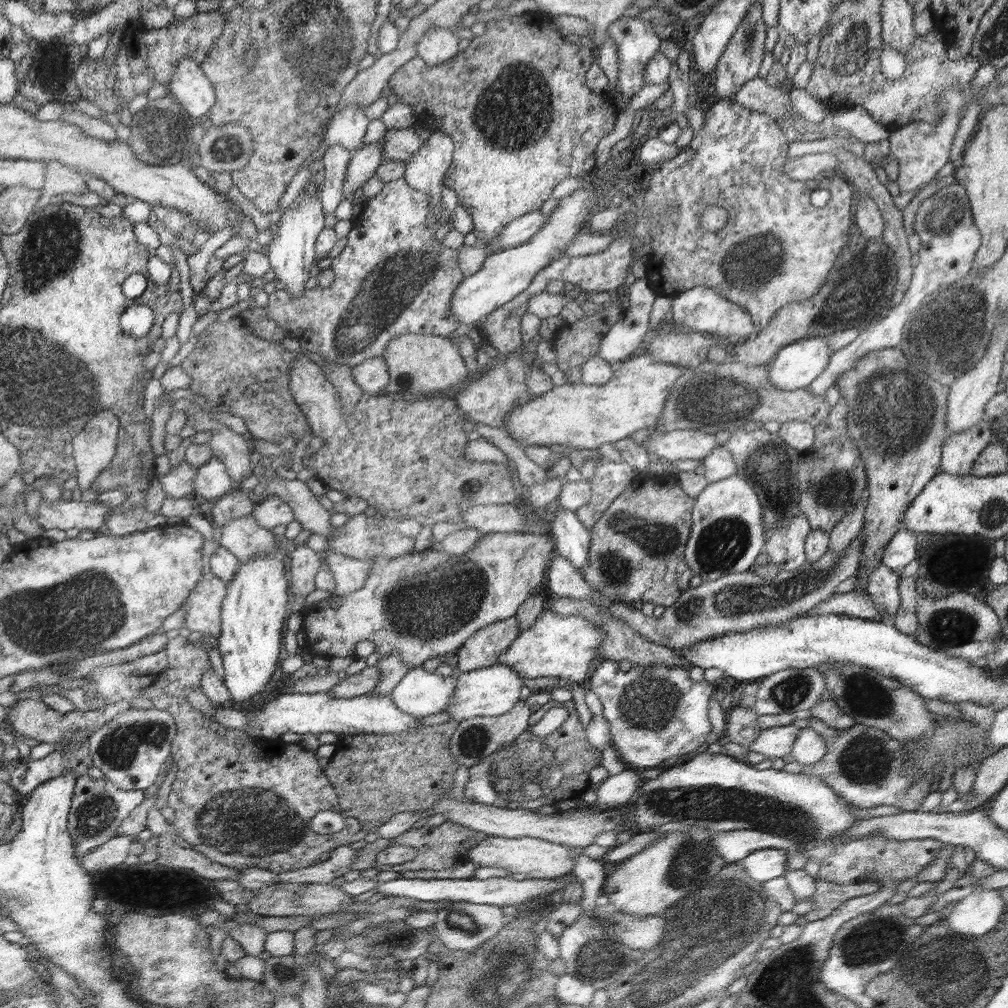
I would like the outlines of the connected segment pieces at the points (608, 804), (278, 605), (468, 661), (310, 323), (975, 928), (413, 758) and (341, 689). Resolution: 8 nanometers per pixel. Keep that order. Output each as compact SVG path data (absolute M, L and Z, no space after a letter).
M633 768L608 777L595 787L598 793L597 808L610 809L630 805L644 779L644 776L636 774Z
M278 545L272 557L258 557L250 563L240 564L233 580L227 583L227 596L223 600L223 634L216 643L223 660L223 683L234 702L248 702L264 692L278 668L282 628L288 614L288 578L284 578L284 562Z
M515 616L475 632L458 650L456 671L470 672L498 663L499 656L511 647L520 633Z
M404 177L399 178L398 180L392 182L384 183L384 187L380 191L380 193L377 193L373 197L365 200L361 213L355 219L354 228L347 234L348 242L346 246L339 255L337 255L332 259L331 270L332 272L334 272L334 281L332 282L332 285L330 285L330 287L316 287L312 290L305 289L303 294L300 295L300 297L292 297L292 294L286 293L285 290L276 290L276 292L272 292L272 294L270 294L269 304L266 304L266 308L264 308L264 310L268 312L269 318L272 318L272 321L276 322L276 324L278 324L280 328L284 329L284 332L286 332L286 337L296 339L296 341L300 343L300 348L302 348L304 352L316 353L320 355L320 357L324 358L325 361L327 362L336 363L336 364L345 364L348 365L350 368L355 367L357 364L364 363L364 360L369 360L375 357L382 357L383 353L386 351L388 347L388 344L394 341L395 339L399 339L399 337L403 335L412 335L412 334L433 335L447 339L452 338L454 340L453 333L460 326L460 323L456 321L456 317L452 317L453 300L455 298L454 296L455 292L459 289L460 286L460 278L465 278L465 277L462 276L462 272L460 271L459 268L458 250L449 248L448 246L444 245L444 243L442 243L442 240L438 240L435 237L435 234L433 232L430 232L430 230L428 230L428 218L426 218L426 214L429 213L428 207L429 207L429 196L422 192L418 192L418 190L416 189L413 189L411 185L407 183Z
M976 889L945 918L949 929L964 936L982 936L996 928L1007 904L998 889Z
M454 720L400 734L345 735L334 744L336 750L324 772L339 793L339 806L344 817L358 820L366 834L376 833L382 824L402 812L428 811L453 788L459 764L450 753L449 740L458 723Z
M367 666L359 673L347 675L342 682L329 690L328 694L340 698L354 698L354 696L368 695L373 692L379 681L379 668Z

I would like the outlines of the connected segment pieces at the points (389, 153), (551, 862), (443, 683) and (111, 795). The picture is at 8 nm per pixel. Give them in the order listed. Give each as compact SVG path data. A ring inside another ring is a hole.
M412 127L405 129L387 129L383 140L383 158L408 162L423 146L423 141Z
M489 837L482 840L467 852L468 860L480 866L494 866L496 868L505 868L506 870L520 874L526 874L528 879L557 879L568 875L575 870L575 859L578 858L576 853L570 848L560 844L553 844L551 841L534 839L534 838L503 838Z
M422 667L410 669L405 677L396 685L391 692L391 699L396 706L404 712L421 719L424 716L432 716L438 712L444 712L449 707L451 698L455 692L455 674L451 676L438 675L426 672Z
M88 775L80 776L76 783L74 802L71 804L70 822L67 824L67 832L71 834L76 847L76 856L86 856L96 847L102 847L108 840L115 839L119 835L119 828L144 800L142 791L124 791L110 780L94 780Z

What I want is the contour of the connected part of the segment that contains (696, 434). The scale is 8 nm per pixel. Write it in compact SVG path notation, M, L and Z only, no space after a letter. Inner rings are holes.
M702 429L673 430L651 435L642 443L647 452L657 454L659 459L671 461L702 460L720 444L715 434Z

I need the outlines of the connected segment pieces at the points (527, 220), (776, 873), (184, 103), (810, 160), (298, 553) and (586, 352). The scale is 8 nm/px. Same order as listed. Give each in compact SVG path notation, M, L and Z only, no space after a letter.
M534 211L527 215L521 216L519 219L509 222L504 227L495 240L486 245L486 252L496 253L506 250L510 247L515 247L531 239L540 229L549 221L549 215L542 211Z
M765 848L737 860L742 868L748 869L754 880L766 882L782 876L787 871L788 851L779 848Z
M192 58L177 63L166 88L171 92L171 100L179 102L177 112L184 112L197 121L206 118L217 101L214 86Z
M832 153L802 155L798 158L788 158L786 162L787 175L792 180L813 180L816 176L831 175L838 170L838 162Z
M300 543L290 554L290 576L294 595L308 596L316 589L315 578L320 569L325 568L322 555L307 545Z
M617 302L601 305L597 314L584 314L578 322L566 323L558 330L555 339L557 366L572 383L581 380L580 366L599 353L600 344L604 339L604 318L622 318L623 306L619 306Z

